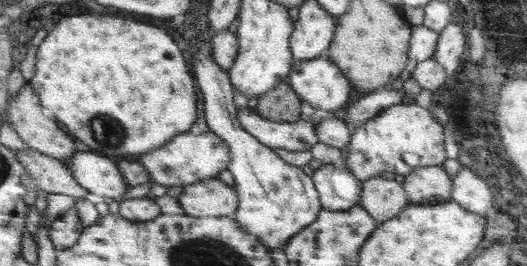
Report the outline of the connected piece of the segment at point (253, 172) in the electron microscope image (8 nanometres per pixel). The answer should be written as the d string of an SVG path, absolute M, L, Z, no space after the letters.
M209 20L209 28L199 28L195 22L189 24L185 22L181 26L181 32L187 36L189 46L191 46L191 58L195 62L195 74L197 74L197 84L199 90L203 92L203 100L205 100L205 120L209 124L209 130L217 136L221 136L225 142L229 142L229 150L233 154L233 162L227 168L229 172L233 172L235 176L235 190L241 198L239 210L235 212L235 220L241 224L241 228L253 236L257 236L261 240L263 246L267 246L269 250L277 250L277 248L285 248L297 234L301 234L303 230L307 230L309 226L313 226L313 222L317 222L317 218L321 218L323 212L323 202L321 202L321 194L317 190L317 184L313 180L313 176L303 172L303 166L293 166L289 162L285 162L273 148L265 146L259 138L251 136L249 132L245 132L241 120L239 120L239 108L233 102L235 96L235 86L231 80L231 72L225 70L215 56L215 48L213 48L213 38L215 32L211 28L211 20Z

